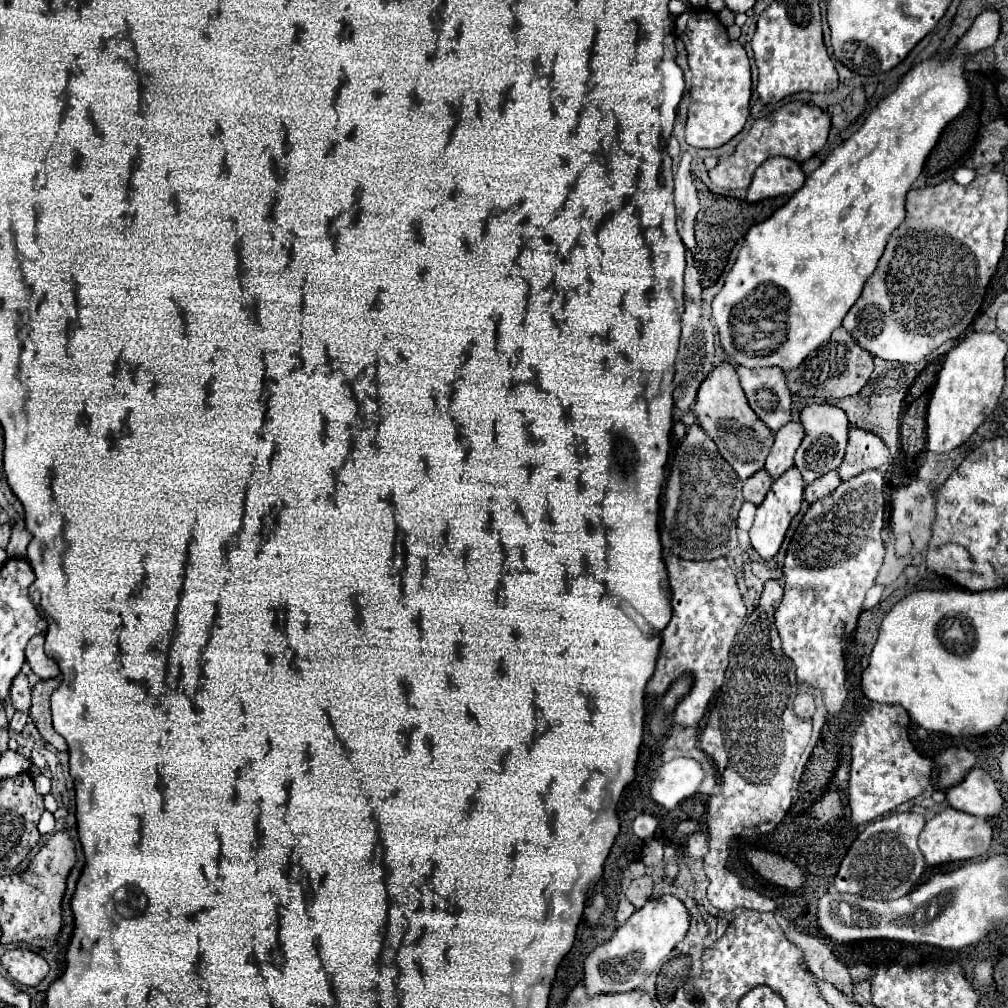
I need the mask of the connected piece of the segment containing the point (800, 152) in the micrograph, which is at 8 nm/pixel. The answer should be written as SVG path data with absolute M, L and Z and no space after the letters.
M791 102L781 106L779 110L757 118L749 130L749 134L737 144L735 152L719 162L711 172L709 178L715 186L727 188L727 190L737 190L737 188L749 188L751 180L753 180L753 172L771 156L787 156L793 158L797 162L805 162L807 158L811 158L813 154L817 154L829 136L829 116L819 110L817 106L811 104L803 104L803 102Z

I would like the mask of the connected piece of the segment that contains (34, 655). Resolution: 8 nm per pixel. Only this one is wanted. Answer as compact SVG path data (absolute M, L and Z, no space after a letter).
M45 634L33 636L33 638L29 640L29 644L27 644L27 662L31 664L31 670L33 670L41 680L45 680L45 678L55 678L55 676L59 676L59 672L61 672L61 670L59 670L59 664L45 654L43 644L45 644Z

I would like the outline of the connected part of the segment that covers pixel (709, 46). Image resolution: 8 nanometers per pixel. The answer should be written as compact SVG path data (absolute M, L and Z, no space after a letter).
M685 10L675 20L675 34L683 40L691 68L691 104L685 140L695 148L719 148L737 136L749 118L751 64L739 40L729 40L727 28L703 10Z

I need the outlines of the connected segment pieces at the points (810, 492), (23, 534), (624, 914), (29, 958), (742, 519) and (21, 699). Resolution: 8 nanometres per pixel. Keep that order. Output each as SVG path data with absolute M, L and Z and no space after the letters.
M831 470L831 472L827 472L827 476L821 476L819 480L813 480L811 484L805 486L803 500L807 500L809 504L813 504L813 502L817 502L819 498L831 494L839 484L841 484L839 472L837 472L837 470Z
M19 518L19 520L13 524L13 534L11 534L11 540L9 540L7 548L5 548L7 556L9 556L9 558L25 558L25 556L27 556L29 540L31 540L31 534L27 532L25 522Z
M623 898L623 900L619 902L619 906L617 906L617 914L615 914L615 918L617 918L617 922L621 924L621 922L625 922L633 912L635 912L635 906L633 906L629 900Z
M27 948L7 950L1 956L1 964L11 978L23 986L37 986L49 972L47 962Z
M745 502L745 504L743 504L743 508L741 508L741 512L739 512L739 520L737 520L739 530L749 530L749 528L751 528L753 518L755 518L755 510L757 510L757 506L751 504L751 502Z
M17 674L13 684L11 684L11 700L15 710L19 712L27 712L31 706L31 688L27 686L27 676L25 674Z

